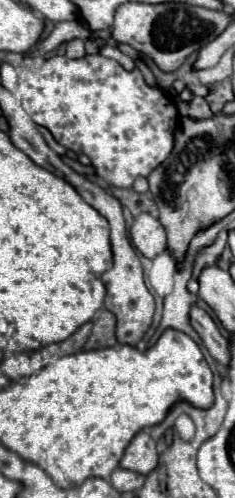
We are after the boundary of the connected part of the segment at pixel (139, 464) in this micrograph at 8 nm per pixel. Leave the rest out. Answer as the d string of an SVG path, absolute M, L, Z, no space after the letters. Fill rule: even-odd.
M139 431L133 441L129 443L129 447L125 449L125 455L119 463L121 469L129 469L129 471L137 471L141 475L149 475L149 471L153 471L153 467L157 467L157 447L155 441L151 439L149 431Z

